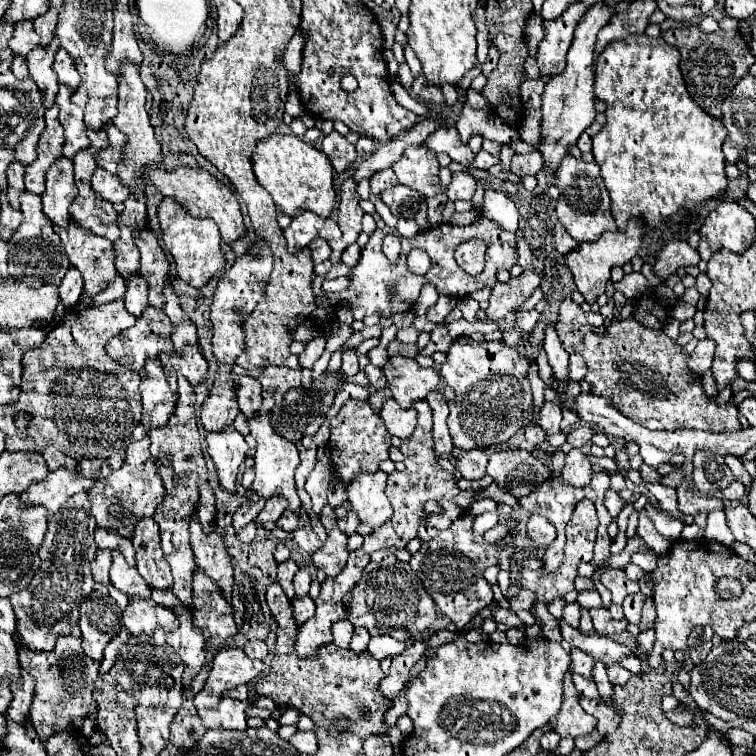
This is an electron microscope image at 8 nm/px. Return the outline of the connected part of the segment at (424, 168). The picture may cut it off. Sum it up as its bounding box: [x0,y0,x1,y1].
[392,144,440,198]

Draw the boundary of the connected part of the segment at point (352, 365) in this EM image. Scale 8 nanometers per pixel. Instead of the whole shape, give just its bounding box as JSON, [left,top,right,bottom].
[342,350,358,376]

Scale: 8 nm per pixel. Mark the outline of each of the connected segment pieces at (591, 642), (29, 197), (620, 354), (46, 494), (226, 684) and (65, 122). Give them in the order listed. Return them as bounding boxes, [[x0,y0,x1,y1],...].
[[560,620,638,666],[8,192,70,288],[556,298,742,432],[22,468,94,514],[196,648,264,708],[56,84,90,158]]

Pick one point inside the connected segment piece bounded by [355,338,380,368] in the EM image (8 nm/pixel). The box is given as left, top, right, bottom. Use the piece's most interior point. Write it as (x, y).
(362, 349)

